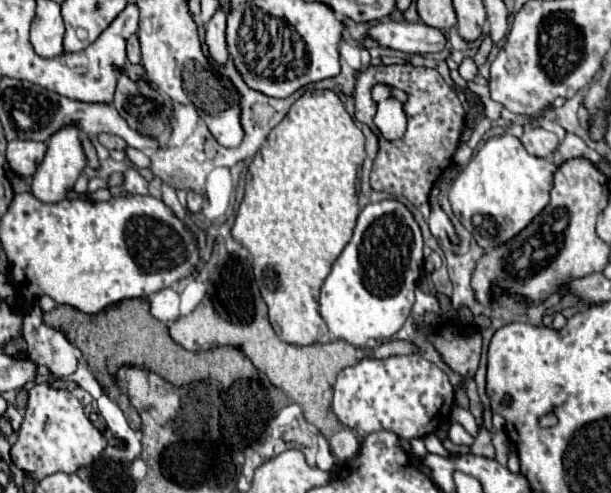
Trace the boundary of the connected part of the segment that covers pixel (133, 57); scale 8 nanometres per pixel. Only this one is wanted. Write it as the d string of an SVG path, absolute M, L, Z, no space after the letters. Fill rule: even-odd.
M131 35L127 39L127 59L131 63L141 63L141 51L139 51L139 39L137 39L137 35Z

